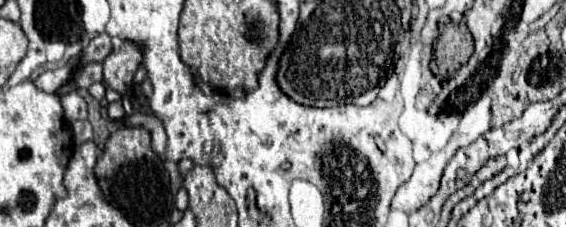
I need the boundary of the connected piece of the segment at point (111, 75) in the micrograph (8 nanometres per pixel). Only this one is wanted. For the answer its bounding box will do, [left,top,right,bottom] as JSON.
[102,46,140,94]

